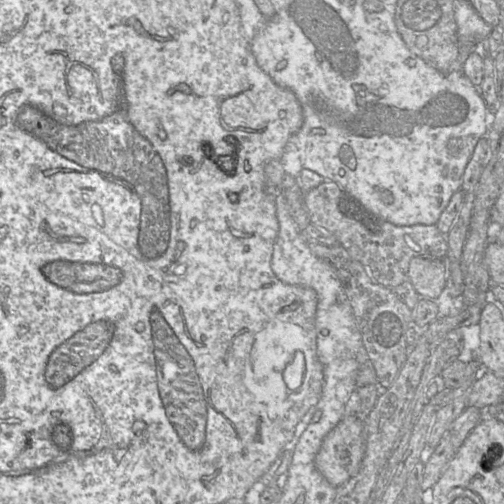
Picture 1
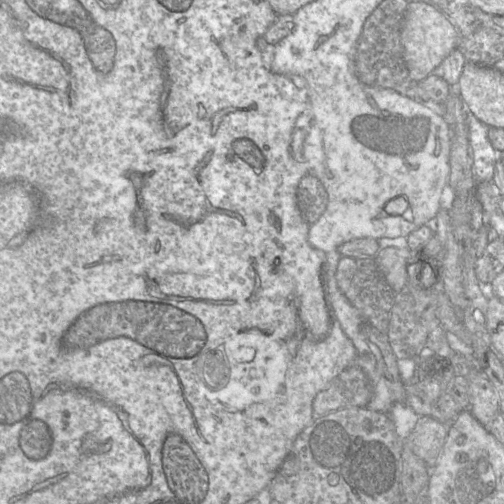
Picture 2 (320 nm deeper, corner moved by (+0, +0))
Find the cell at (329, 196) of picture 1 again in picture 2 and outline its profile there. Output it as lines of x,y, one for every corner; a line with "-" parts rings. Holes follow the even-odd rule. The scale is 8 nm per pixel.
313,174
305,175
298,185
298,204
309,224
315,223
327,207
328,195
323,183

